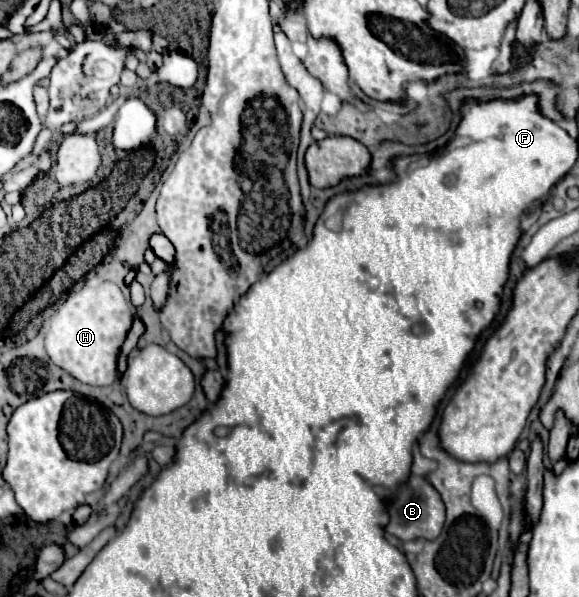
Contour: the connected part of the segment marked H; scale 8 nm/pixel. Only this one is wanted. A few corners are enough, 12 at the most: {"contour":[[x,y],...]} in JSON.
{"contour":[[112,282],[70,292],[46,352],[110,386],[134,314]]}

